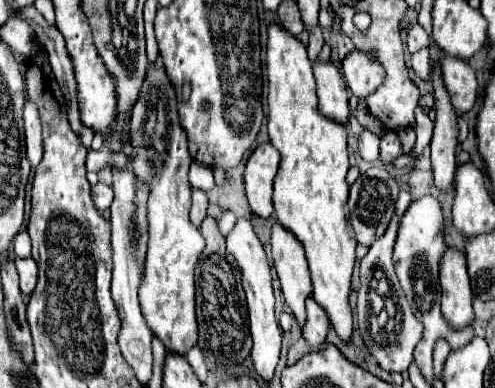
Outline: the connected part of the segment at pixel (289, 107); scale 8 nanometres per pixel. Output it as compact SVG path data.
M272 23L268 27L268 133L270 143L280 151L280 167L274 177L274 213L280 225L284 225L304 247L308 267L312 273L314 293L312 299L326 311L330 325L334 327L336 335L350 343L354 325L352 325L352 307L350 307L350 281L352 281L352 269L356 261L356 235L350 225L348 215L348 193L350 185L346 181L348 173L348 151L346 151L346 127L340 127L340 123L332 123L330 119L324 119L318 109L318 95L316 95L316 83L312 75L312 63L306 55L306 47L286 33L280 25Z

